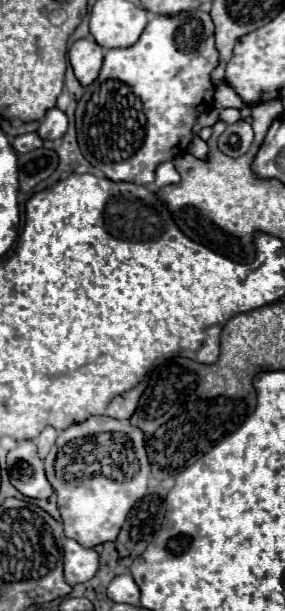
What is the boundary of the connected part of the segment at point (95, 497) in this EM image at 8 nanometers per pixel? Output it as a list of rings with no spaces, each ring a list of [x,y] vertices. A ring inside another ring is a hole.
[[[89,417],[85,423],[71,425],[59,433],[45,457],[45,473],[57,493],[65,537],[79,541],[85,549],[117,541],[127,513],[145,495],[151,479],[143,431],[135,429],[129,421]]]

